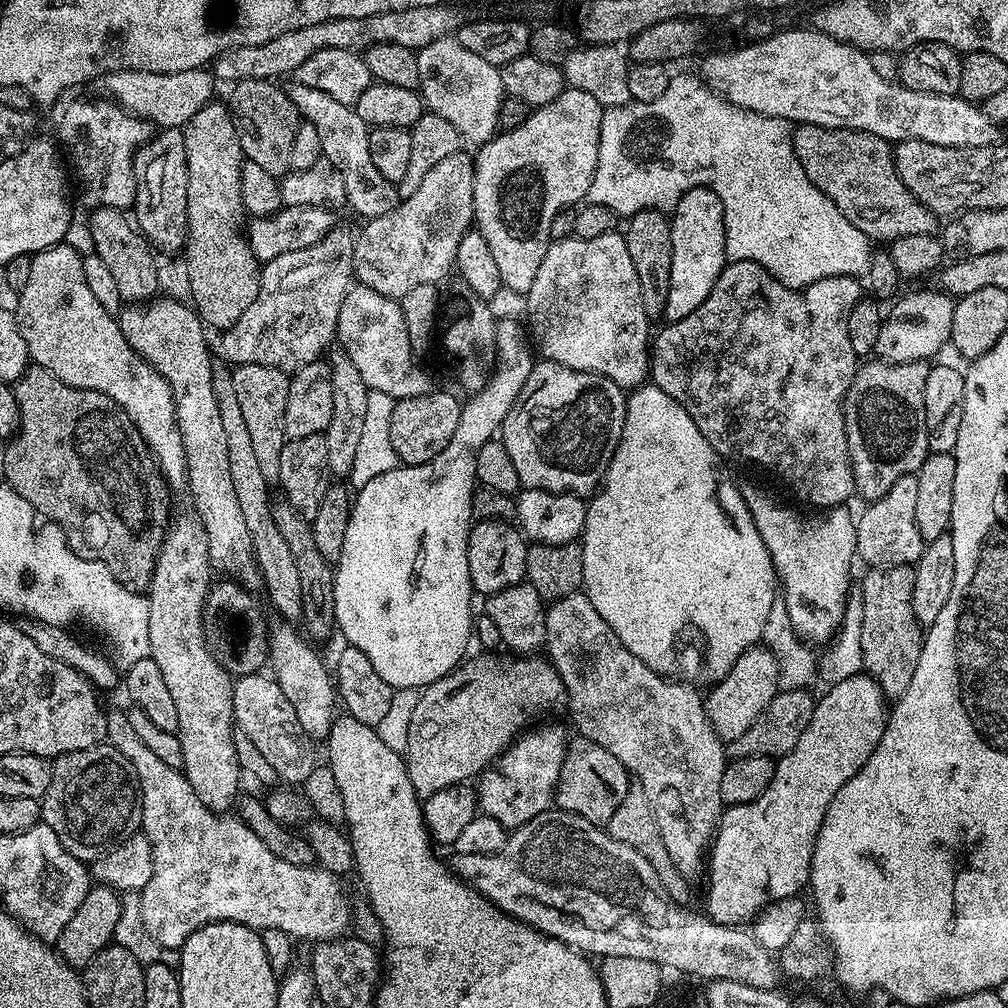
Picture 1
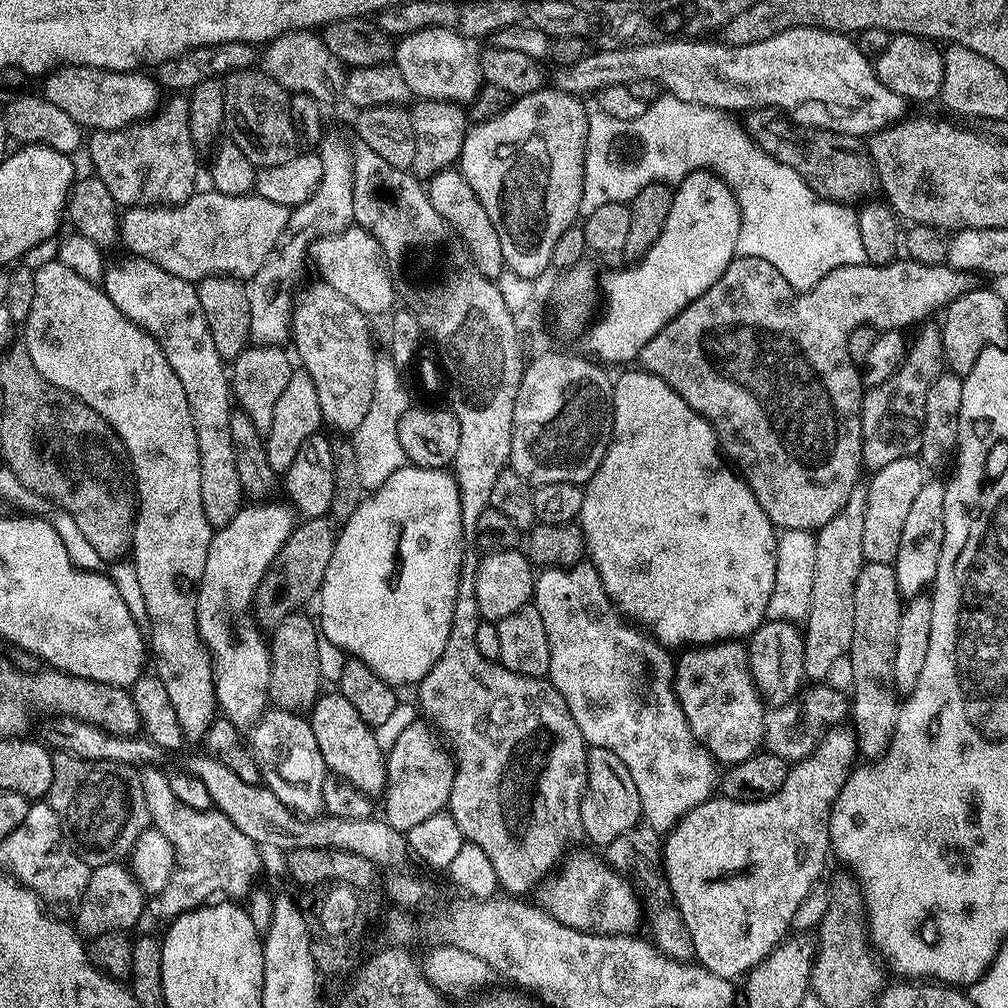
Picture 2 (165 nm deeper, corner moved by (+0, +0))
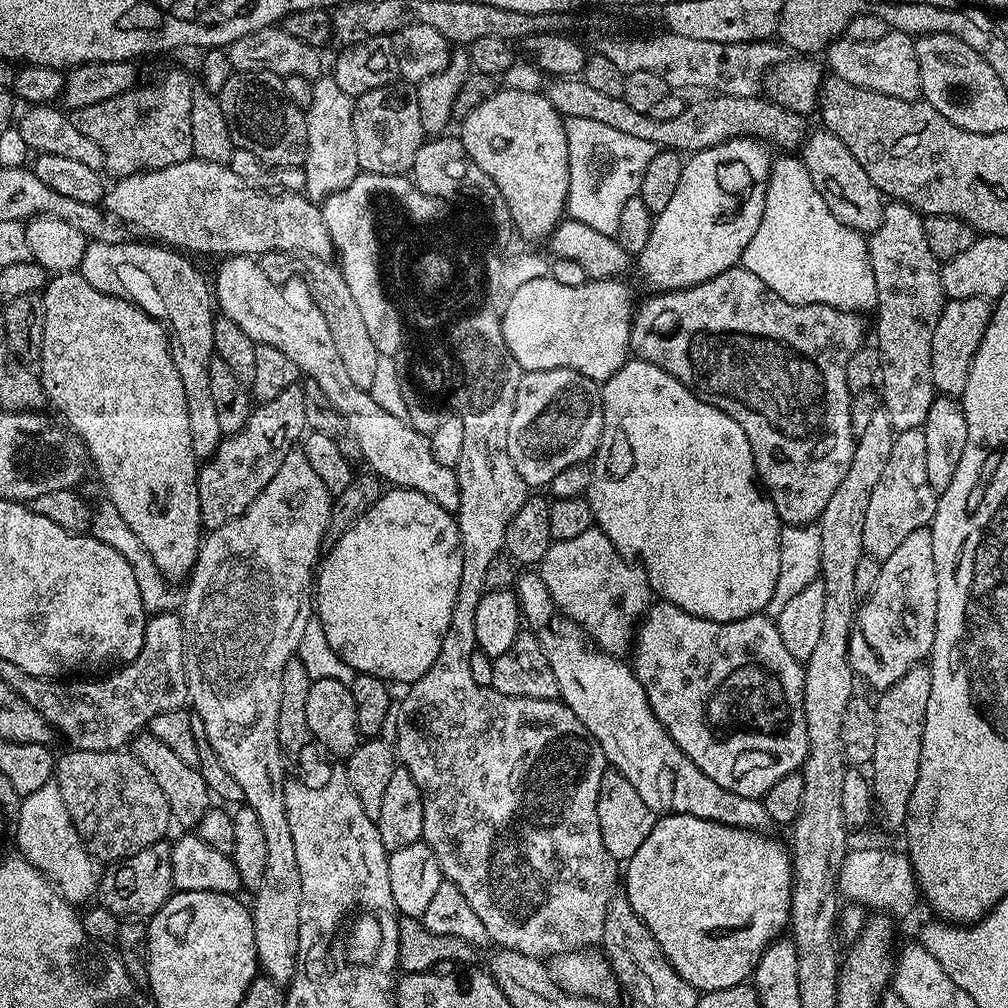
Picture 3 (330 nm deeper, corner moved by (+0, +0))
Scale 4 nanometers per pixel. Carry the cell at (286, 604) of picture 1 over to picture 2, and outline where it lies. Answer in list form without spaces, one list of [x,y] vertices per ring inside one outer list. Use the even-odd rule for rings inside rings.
[[[296,614],[271,629],[270,632],[270,686],[268,702],[272,708],[297,714],[311,713],[316,699],[322,694],[318,670],[318,638],[321,633],[304,614]],[[321,687],[321,688],[320,688]]]

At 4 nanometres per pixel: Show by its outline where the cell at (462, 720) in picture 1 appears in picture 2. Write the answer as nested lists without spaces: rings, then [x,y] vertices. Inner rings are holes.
[[[417,722],[402,730],[398,742],[394,742],[386,754],[382,819],[394,830],[407,834],[414,826],[418,826],[418,822],[426,822],[426,818],[447,809],[456,767],[449,753],[438,740],[436,745],[435,739],[437,737],[423,723]]]

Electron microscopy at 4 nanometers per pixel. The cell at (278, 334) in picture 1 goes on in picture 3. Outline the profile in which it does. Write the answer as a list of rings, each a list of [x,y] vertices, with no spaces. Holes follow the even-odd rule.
[[[330,74],[321,75],[312,81],[312,93],[310,94],[310,106],[306,110],[306,158],[303,162],[306,182],[304,183],[303,195],[313,202],[322,202],[330,194],[350,186],[354,178],[360,175],[358,166],[358,150],[354,150],[354,118],[352,117],[353,97],[341,90],[338,82]]]

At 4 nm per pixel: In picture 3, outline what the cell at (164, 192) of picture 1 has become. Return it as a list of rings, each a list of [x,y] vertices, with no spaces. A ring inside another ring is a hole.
[[[168,72],[157,84],[144,84],[126,90],[114,98],[106,98],[94,106],[75,109],[70,119],[73,126],[86,138],[98,142],[98,150],[104,159],[103,171],[109,177],[132,176],[135,172],[146,172],[149,168],[165,168],[183,160],[193,159],[190,142],[190,98],[194,87],[184,72]]]

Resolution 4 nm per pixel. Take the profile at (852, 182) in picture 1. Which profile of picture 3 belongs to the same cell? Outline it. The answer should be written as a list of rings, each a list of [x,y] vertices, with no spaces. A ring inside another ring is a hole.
[[[556,78],[547,85],[548,101],[565,118],[590,118],[593,122],[602,122],[613,130],[622,130],[633,138],[646,138],[660,150],[671,150],[681,154],[701,152],[732,140],[735,136],[751,136],[776,150],[796,150],[803,145],[810,128],[804,125],[805,117],[798,112],[783,108],[771,98],[755,94],[752,96],[728,96],[712,94],[709,100],[696,100],[685,103],[678,118],[659,120],[647,112],[630,110],[623,96],[610,98],[586,86],[583,78]],[[552,84],[552,85],[551,85]],[[762,96],[762,97],[761,97]],[[764,99],[764,100],[763,100]],[[773,144],[773,145],[772,145]],[[776,147],[776,148],[775,148]]]

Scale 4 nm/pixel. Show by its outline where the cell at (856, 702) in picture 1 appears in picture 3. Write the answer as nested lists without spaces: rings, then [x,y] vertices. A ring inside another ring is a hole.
[[[674,812],[661,815],[657,819],[656,825],[650,830],[650,838],[646,838],[646,842],[642,842],[642,846],[638,846],[638,854],[634,854],[626,861],[628,873],[625,876],[623,873],[622,876],[622,892],[628,895],[627,907],[631,912],[640,916],[640,921],[648,927],[650,934],[654,934],[662,954],[666,954],[666,958],[674,966],[674,970],[678,970],[678,974],[682,978],[686,978],[686,982],[690,982],[690,986],[694,986],[697,993],[726,990],[745,983],[753,975],[755,966],[760,961],[760,955],[768,949],[768,945],[773,940],[783,933],[780,932],[783,928],[785,931],[789,927],[792,911],[792,857],[785,845],[783,848],[778,841],[771,840],[770,837],[764,835],[768,834],[761,834],[759,831],[746,828],[726,826],[718,822],[710,822],[706,818],[694,818],[690,814]]]

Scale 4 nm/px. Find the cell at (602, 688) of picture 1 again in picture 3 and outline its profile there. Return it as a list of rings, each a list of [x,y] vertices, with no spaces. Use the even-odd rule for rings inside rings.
[[[593,526],[578,538],[552,543],[538,565],[538,574],[552,603],[599,651],[620,658],[633,647],[634,625],[654,600],[652,585],[643,567],[623,556],[599,528]]]

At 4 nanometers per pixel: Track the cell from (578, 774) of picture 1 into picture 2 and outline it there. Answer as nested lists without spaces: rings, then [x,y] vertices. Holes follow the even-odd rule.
[[[589,747],[588,789],[584,791],[580,813],[583,835],[589,836],[600,846],[607,846],[610,842],[614,842],[614,838],[618,838],[618,834],[626,834],[626,830],[641,823],[638,789],[634,786],[634,778],[630,778],[630,770],[626,770],[618,754],[610,754],[610,750]]]

